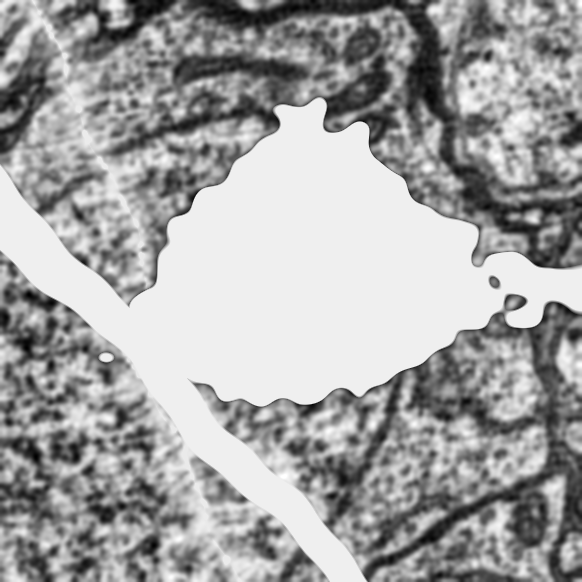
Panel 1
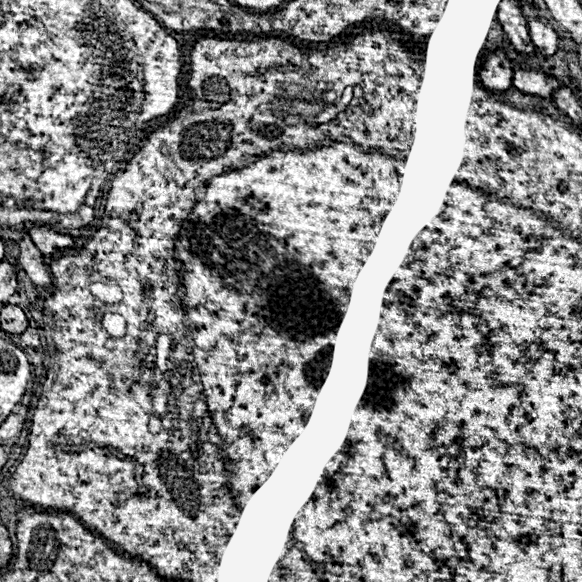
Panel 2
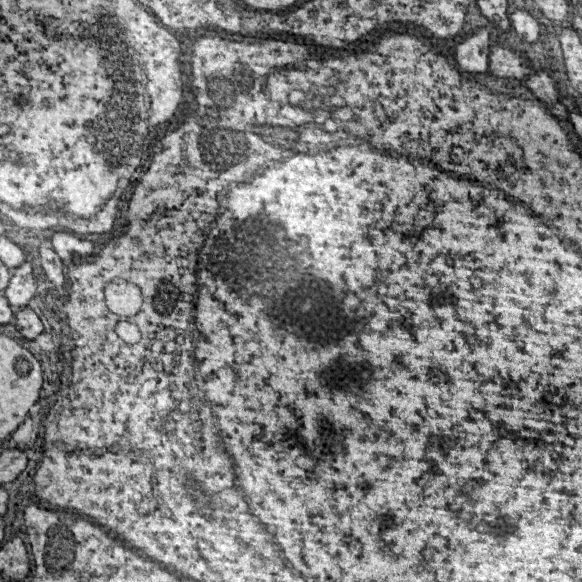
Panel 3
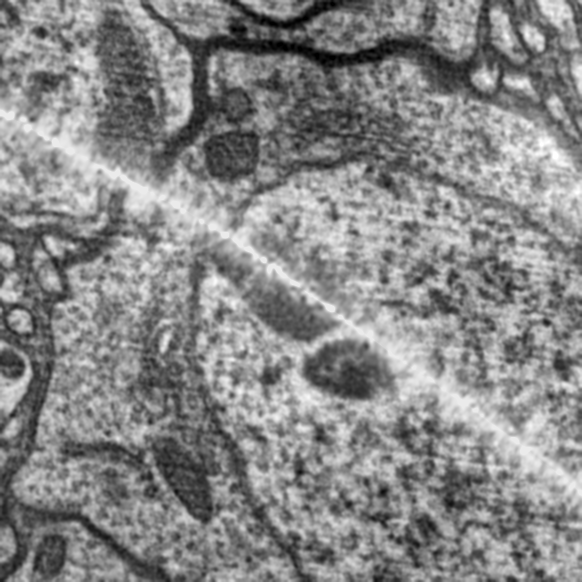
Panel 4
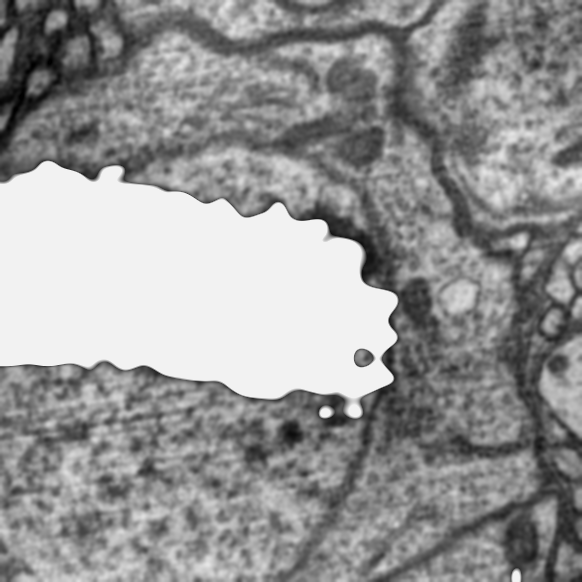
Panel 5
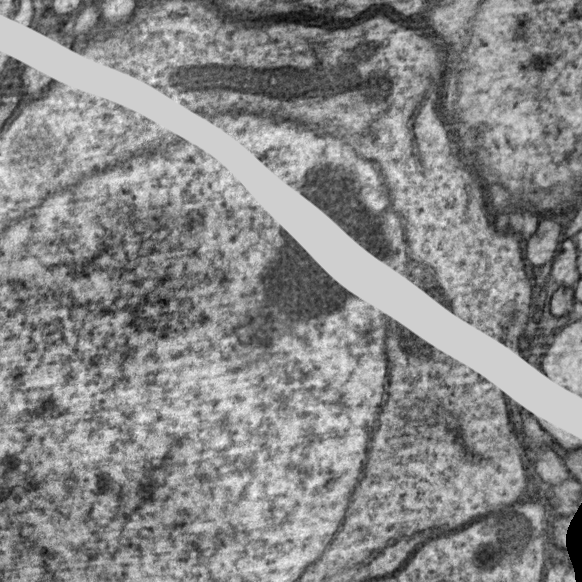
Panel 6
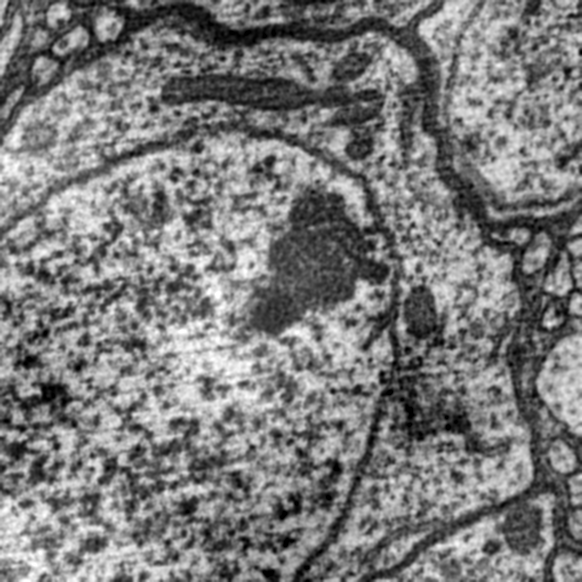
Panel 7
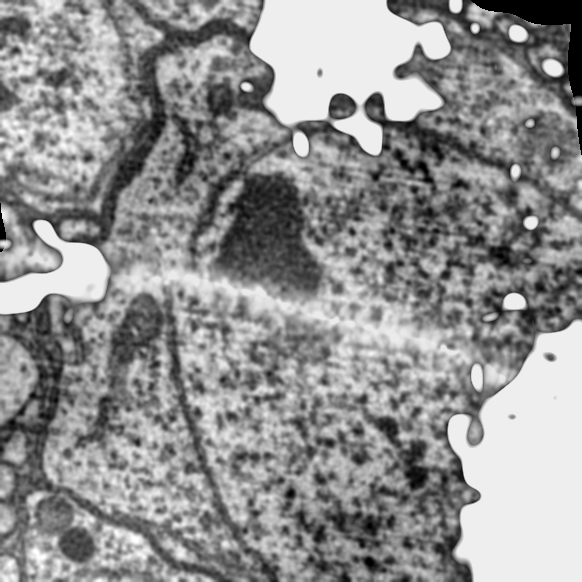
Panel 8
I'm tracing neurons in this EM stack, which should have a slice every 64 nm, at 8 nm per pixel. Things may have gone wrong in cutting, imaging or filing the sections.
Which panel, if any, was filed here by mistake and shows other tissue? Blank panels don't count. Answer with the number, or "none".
none

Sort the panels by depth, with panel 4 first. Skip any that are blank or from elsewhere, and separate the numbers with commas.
4, 2, 3, 5, 1, 7, 6, 8

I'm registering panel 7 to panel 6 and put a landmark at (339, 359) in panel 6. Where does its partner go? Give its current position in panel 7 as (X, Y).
(348, 344)

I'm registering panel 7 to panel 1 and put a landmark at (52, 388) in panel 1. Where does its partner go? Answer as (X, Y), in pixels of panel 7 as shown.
(60, 370)

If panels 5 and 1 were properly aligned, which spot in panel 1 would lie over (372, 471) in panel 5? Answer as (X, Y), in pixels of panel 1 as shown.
(390, 444)

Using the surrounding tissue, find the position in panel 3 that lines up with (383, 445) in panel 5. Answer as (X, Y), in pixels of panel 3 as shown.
(198, 445)

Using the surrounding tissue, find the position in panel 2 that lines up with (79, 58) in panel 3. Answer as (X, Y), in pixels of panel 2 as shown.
(72, 55)

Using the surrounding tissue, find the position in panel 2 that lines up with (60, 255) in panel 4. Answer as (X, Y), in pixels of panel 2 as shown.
(48, 252)

